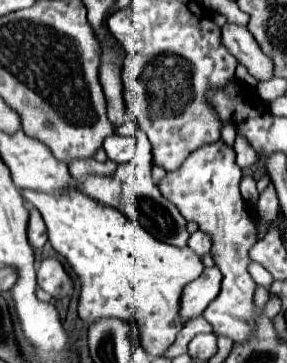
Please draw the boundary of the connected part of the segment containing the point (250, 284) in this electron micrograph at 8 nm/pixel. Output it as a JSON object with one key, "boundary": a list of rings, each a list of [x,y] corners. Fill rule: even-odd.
{"boundary":[[[220,138],[218,142],[196,148],[178,170],[166,172],[158,184],[162,196],[170,200],[188,222],[196,222],[202,232],[212,236],[212,256],[222,270],[224,280],[218,298],[204,310],[204,318],[212,324],[214,336],[226,336],[234,344],[250,338],[256,328],[256,318],[262,314],[262,308],[254,304],[256,282],[248,274],[248,252],[256,244],[256,228],[248,204],[240,194],[240,180],[242,170],[236,164],[234,148]]]}

